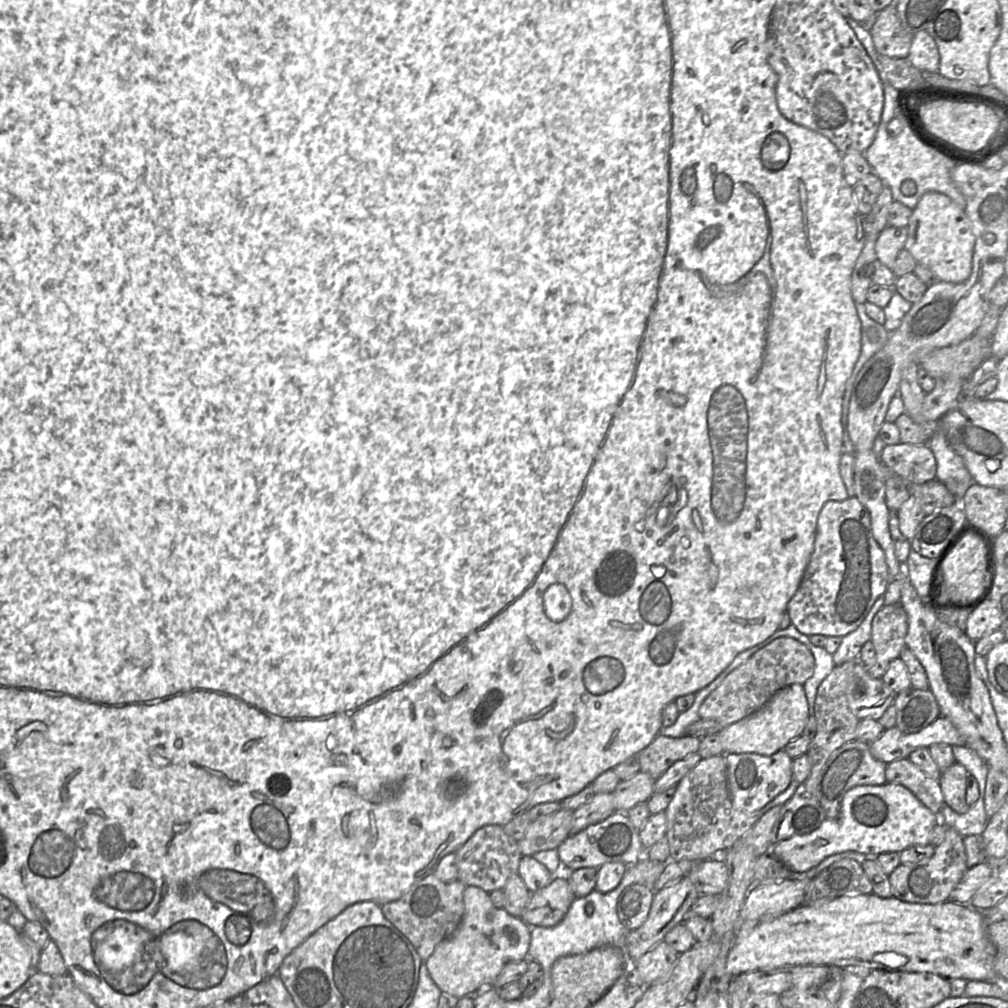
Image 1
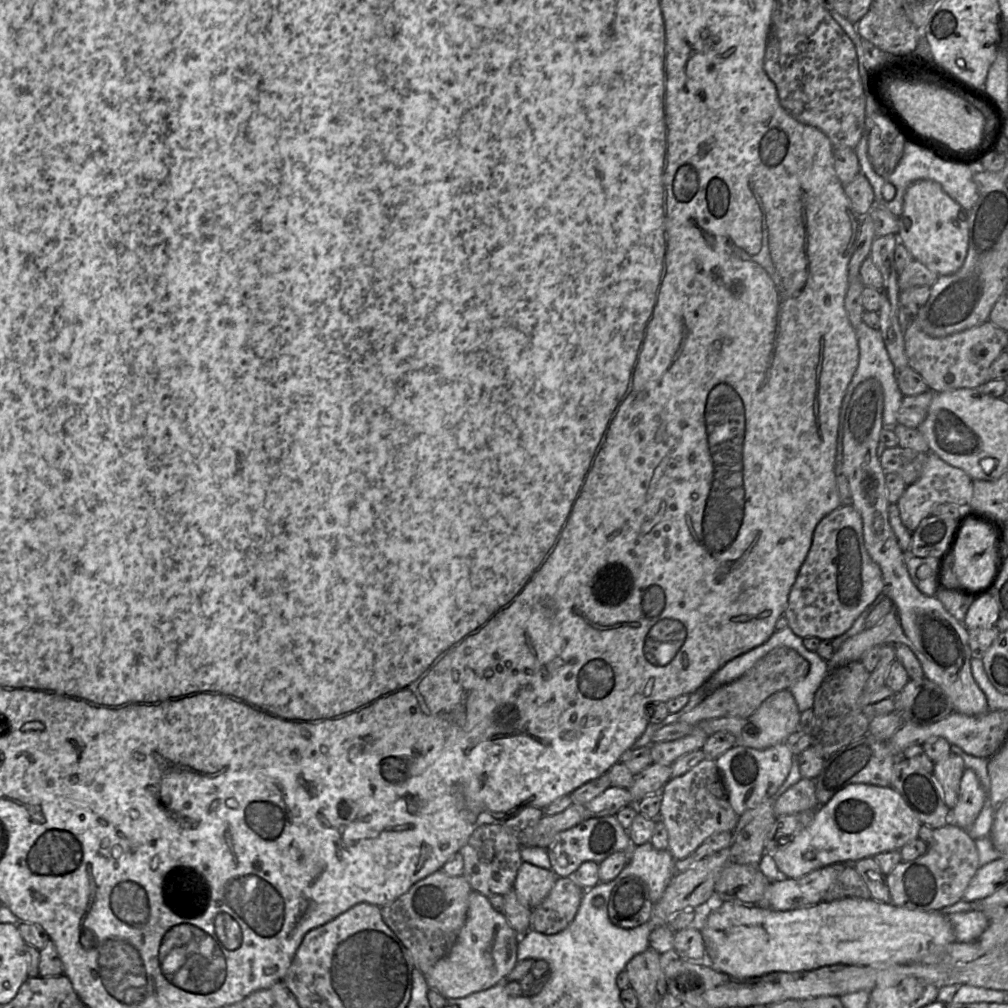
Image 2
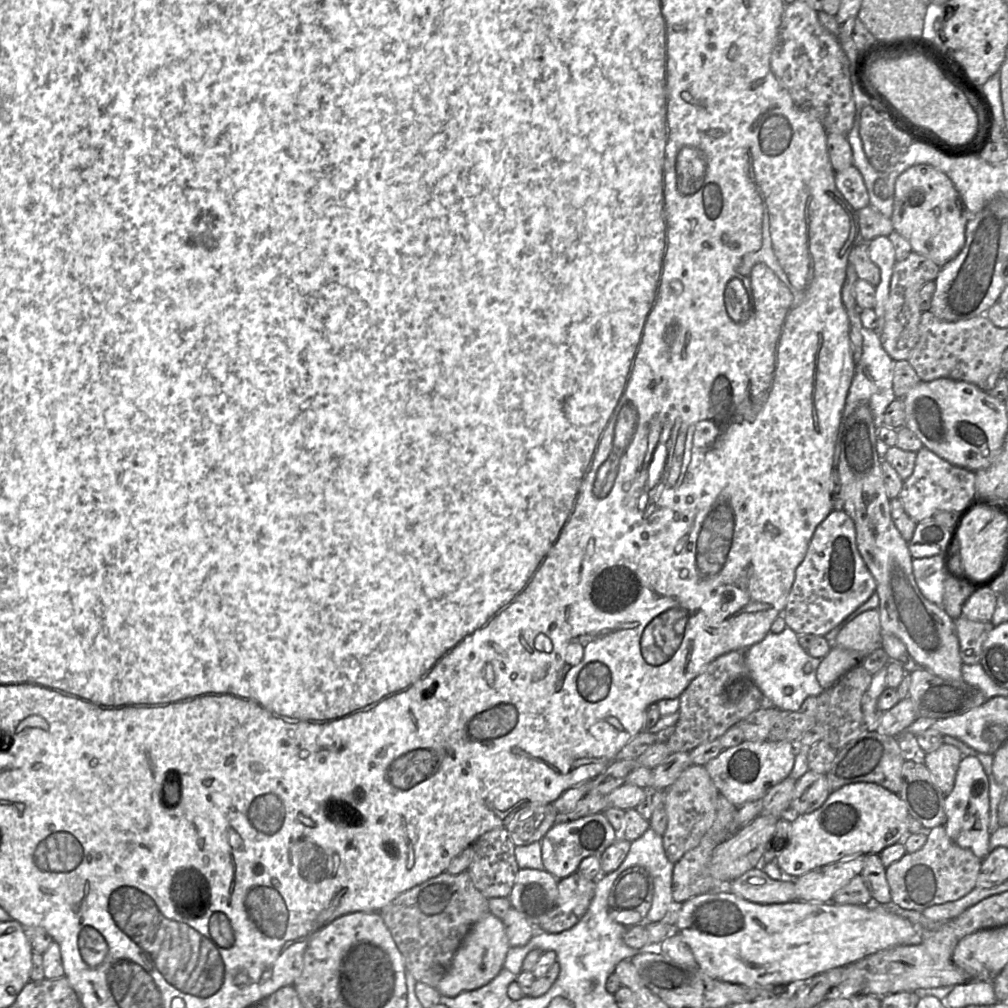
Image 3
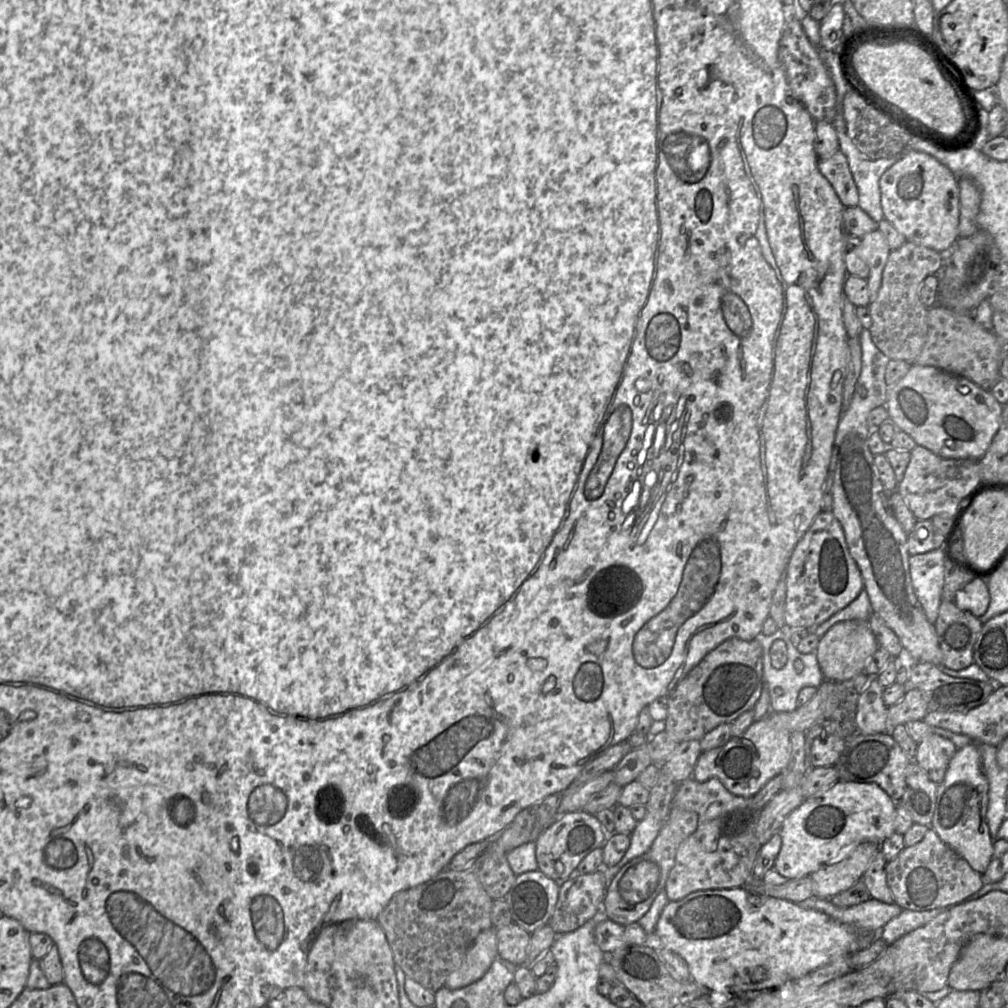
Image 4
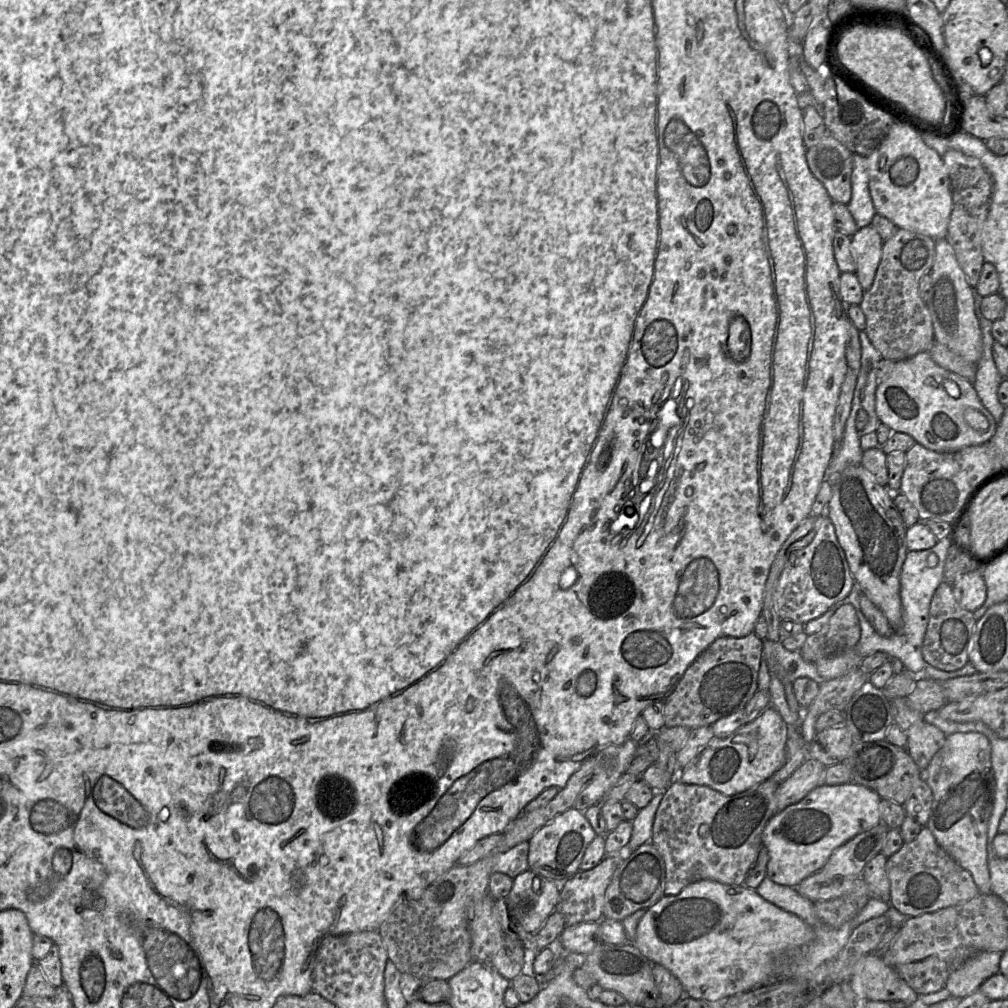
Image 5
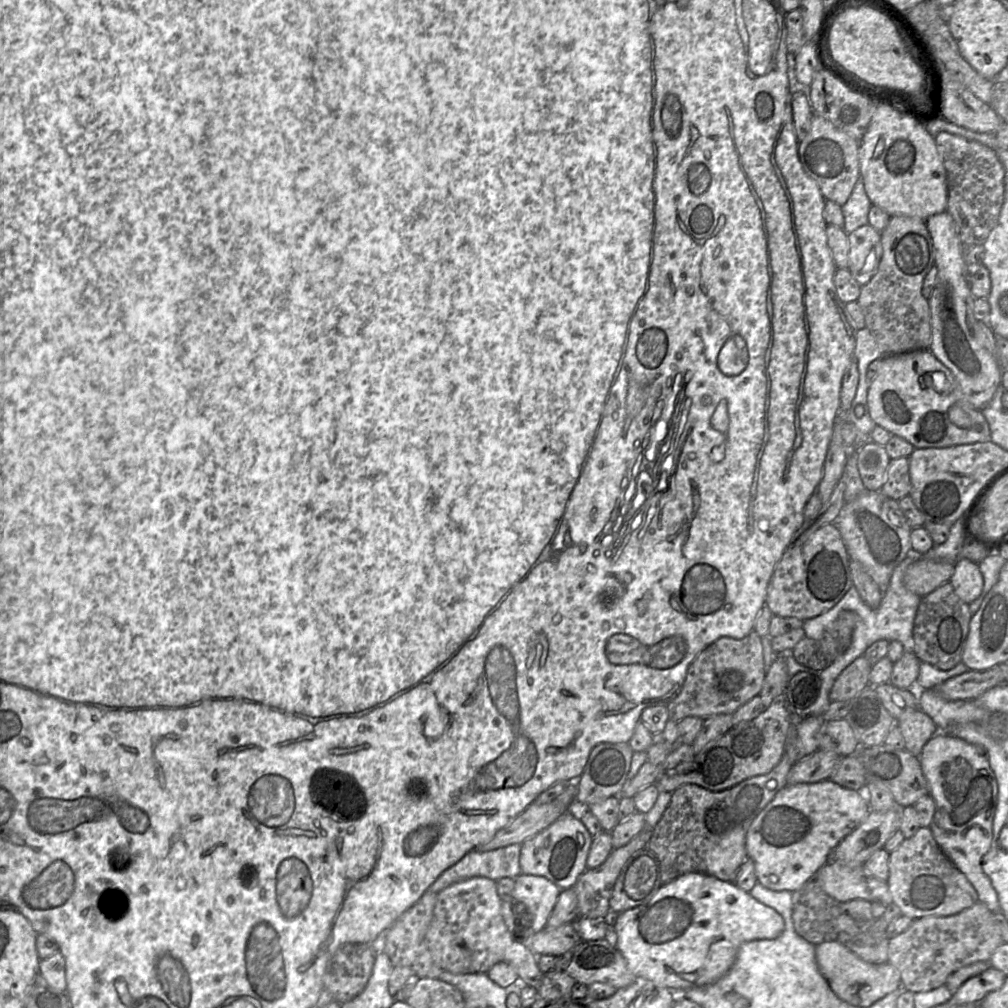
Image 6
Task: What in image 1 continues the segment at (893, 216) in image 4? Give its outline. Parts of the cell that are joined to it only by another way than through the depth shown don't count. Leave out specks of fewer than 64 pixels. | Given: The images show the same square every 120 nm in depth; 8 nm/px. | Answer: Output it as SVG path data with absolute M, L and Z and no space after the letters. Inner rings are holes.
M939 192L924 194L913 209L907 228L908 236L905 249L911 253L917 263L929 268L936 275L938 281L962 283L969 278L972 272L976 239L965 211L952 199Z

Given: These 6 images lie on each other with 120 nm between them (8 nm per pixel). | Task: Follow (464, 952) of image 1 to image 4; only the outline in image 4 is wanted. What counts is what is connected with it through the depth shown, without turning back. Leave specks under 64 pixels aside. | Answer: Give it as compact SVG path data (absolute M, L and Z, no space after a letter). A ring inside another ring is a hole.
M492 926L476 937L466 952L461 965L448 976L444 986L455 990L478 981L485 975L497 958L496 929Z

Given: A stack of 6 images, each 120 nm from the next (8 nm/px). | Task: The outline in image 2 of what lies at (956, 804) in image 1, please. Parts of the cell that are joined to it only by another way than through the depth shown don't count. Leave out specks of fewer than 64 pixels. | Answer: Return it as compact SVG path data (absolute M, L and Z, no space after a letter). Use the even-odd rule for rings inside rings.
M953 752L934 764L932 774L938 781L944 802L950 809L957 803L960 782L965 769L963 759Z

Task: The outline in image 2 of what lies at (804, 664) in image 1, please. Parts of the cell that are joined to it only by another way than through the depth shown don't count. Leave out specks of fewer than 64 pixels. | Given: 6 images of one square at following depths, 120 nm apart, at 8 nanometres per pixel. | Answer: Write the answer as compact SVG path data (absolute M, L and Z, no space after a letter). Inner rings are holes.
M788 647L774 648L741 677L716 689L691 711L683 714L676 722L694 725L703 720L722 717L747 719L765 699L781 690L789 689L791 685L804 678L809 669L809 662L794 649Z

